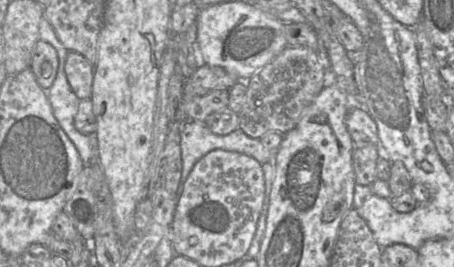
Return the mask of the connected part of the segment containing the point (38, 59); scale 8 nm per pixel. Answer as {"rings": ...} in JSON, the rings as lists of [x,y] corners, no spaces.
{"rings":[[[39,40],[33,50],[30,69],[33,71],[37,83],[45,91],[52,86],[59,67],[56,49],[49,43]]]}

